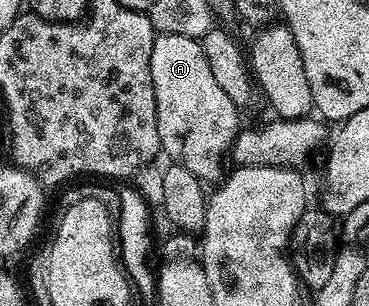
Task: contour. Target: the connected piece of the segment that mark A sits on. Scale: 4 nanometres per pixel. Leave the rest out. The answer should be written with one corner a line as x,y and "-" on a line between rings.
159,34
150,55
150,75
156,96
161,150
168,152
175,164
186,167
201,179
219,178
220,156
231,150
240,133
242,113
230,95
218,87
203,44
195,37

